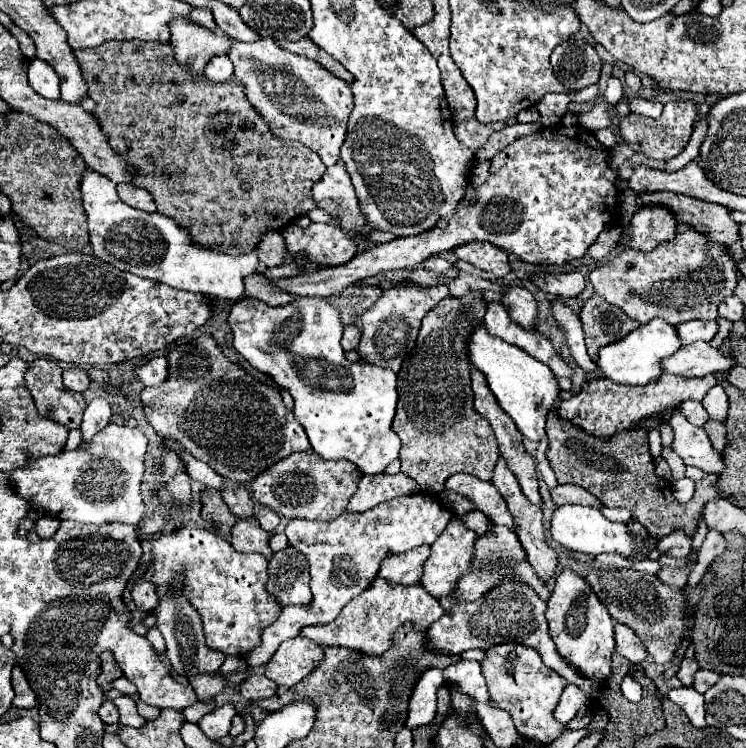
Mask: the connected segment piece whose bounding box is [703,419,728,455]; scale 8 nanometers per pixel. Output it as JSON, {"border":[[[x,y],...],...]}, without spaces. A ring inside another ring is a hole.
{"border":[[[710,419],[703,428],[706,430],[714,449],[722,455],[728,444],[726,439],[727,429],[724,427],[724,423]]]}

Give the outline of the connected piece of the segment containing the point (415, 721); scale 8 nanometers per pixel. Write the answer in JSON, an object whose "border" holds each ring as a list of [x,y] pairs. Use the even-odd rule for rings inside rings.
{"border":[[[426,670],[414,686],[408,710],[408,728],[420,728],[436,716],[436,690],[444,684],[442,670]]]}

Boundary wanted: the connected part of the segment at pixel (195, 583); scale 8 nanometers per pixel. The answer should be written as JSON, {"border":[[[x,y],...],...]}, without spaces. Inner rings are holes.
{"border":[[[190,522],[172,534],[162,534],[152,542],[154,558],[144,574],[156,586],[158,598],[170,592],[170,580],[176,574],[186,576],[184,594],[196,606],[204,622],[204,636],[208,646],[214,650],[224,650],[224,654],[244,656],[260,642],[260,630],[276,622],[280,616],[280,606],[268,598],[268,562],[262,554],[240,554],[232,550],[232,544],[212,534],[210,530]]]}

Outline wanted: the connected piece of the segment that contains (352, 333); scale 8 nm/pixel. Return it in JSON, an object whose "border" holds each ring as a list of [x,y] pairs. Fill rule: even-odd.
{"border":[[[344,326],[344,336],[342,336],[342,348],[346,352],[356,350],[360,342],[360,328],[358,326]]]}

